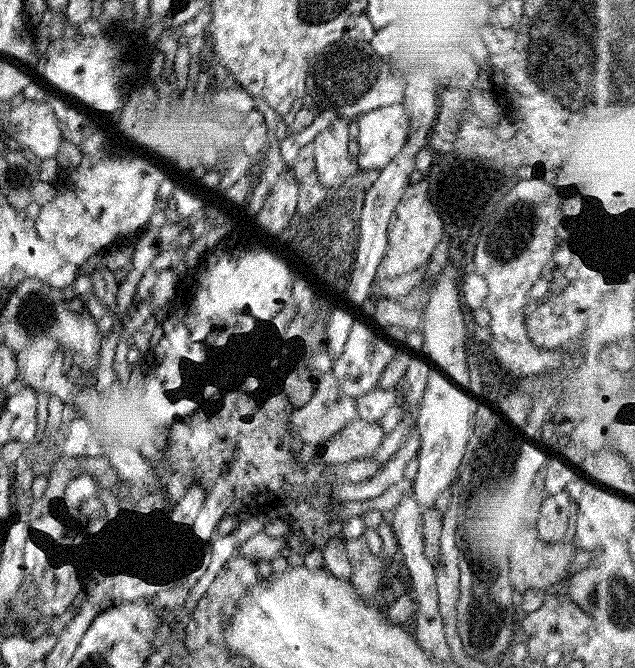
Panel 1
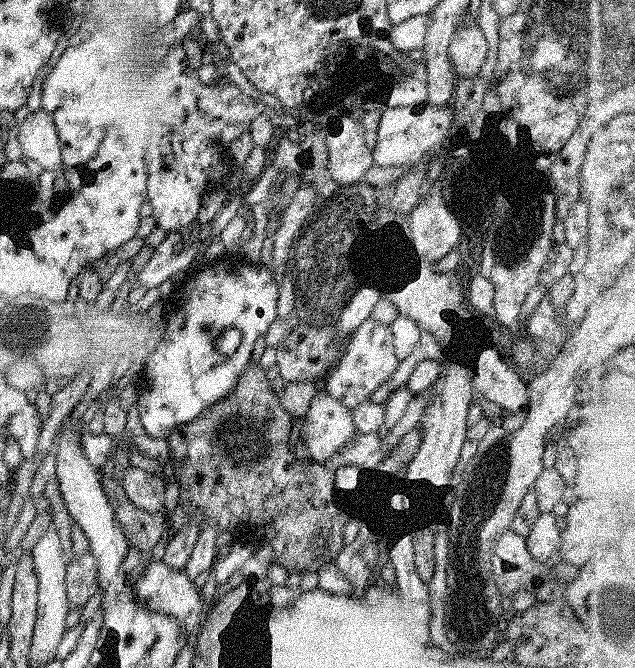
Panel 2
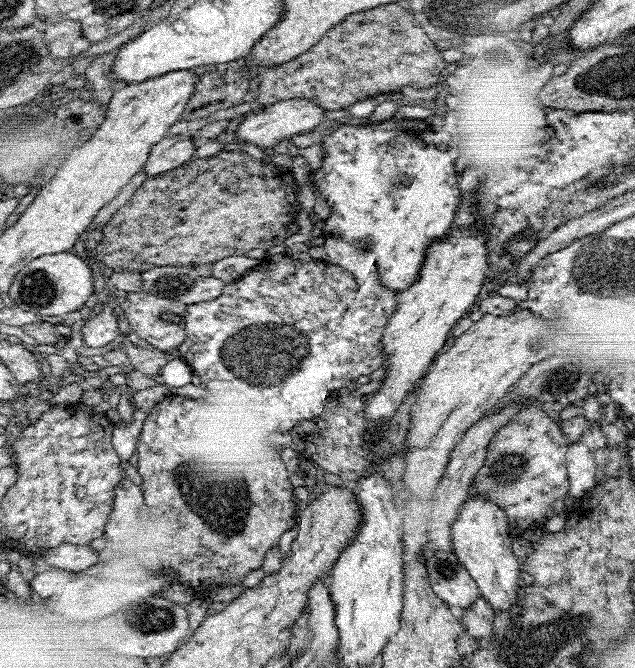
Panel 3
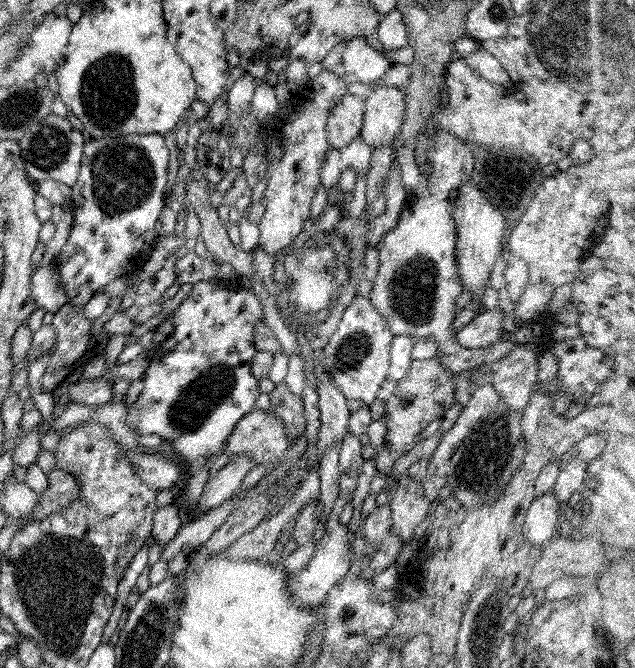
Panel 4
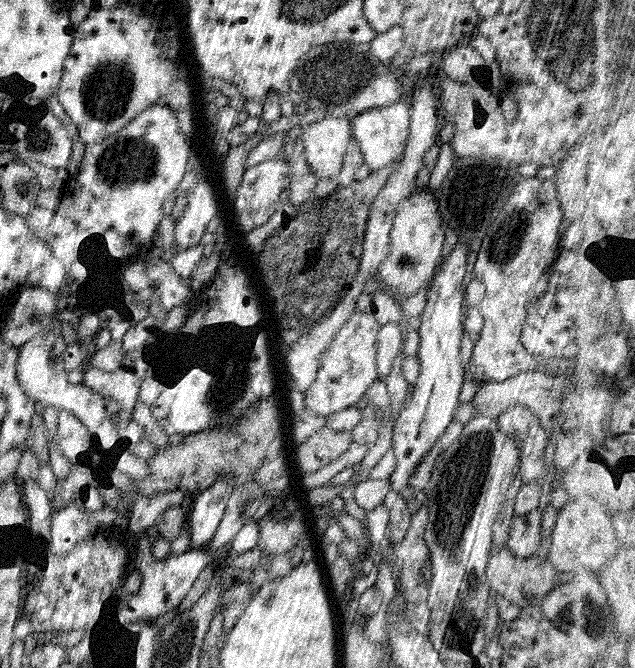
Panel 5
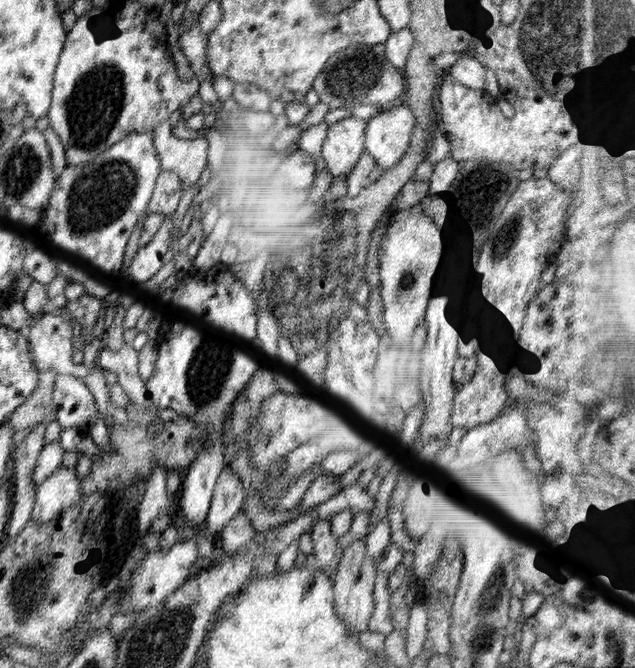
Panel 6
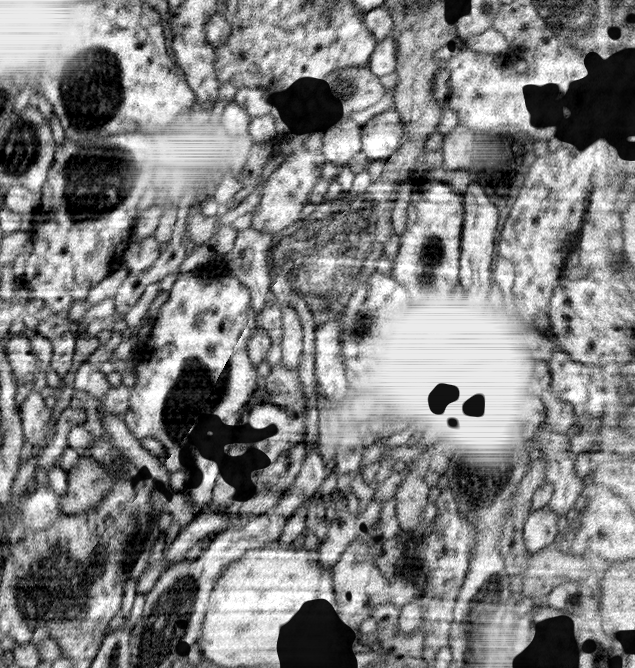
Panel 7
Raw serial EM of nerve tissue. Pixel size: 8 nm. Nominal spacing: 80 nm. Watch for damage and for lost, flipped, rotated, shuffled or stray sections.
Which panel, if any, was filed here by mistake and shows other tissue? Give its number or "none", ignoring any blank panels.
3

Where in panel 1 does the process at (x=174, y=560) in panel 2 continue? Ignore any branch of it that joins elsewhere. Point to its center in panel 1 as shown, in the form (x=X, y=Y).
(x=185, y=512)

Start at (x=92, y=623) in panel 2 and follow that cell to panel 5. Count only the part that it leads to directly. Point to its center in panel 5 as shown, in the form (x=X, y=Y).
(x=165, y=584)

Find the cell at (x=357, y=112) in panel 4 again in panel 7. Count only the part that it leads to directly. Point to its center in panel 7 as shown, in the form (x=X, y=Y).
(x=341, y=143)

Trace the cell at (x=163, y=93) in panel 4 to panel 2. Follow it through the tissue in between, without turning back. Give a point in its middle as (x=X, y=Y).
(x=86, y=92)

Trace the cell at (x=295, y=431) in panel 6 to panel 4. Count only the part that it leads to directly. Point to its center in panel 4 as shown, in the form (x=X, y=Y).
(x=261, y=433)

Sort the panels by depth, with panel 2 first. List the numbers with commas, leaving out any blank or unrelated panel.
2, 1, 5, 6, 7, 4

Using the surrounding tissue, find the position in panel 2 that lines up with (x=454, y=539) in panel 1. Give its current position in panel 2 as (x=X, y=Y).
(x=442, y=544)

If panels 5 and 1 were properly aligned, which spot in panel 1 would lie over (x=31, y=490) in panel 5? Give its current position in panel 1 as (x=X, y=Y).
(x=20, y=483)

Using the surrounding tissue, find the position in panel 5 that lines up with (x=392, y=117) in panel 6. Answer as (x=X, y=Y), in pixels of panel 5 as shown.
(x=380, y=116)

